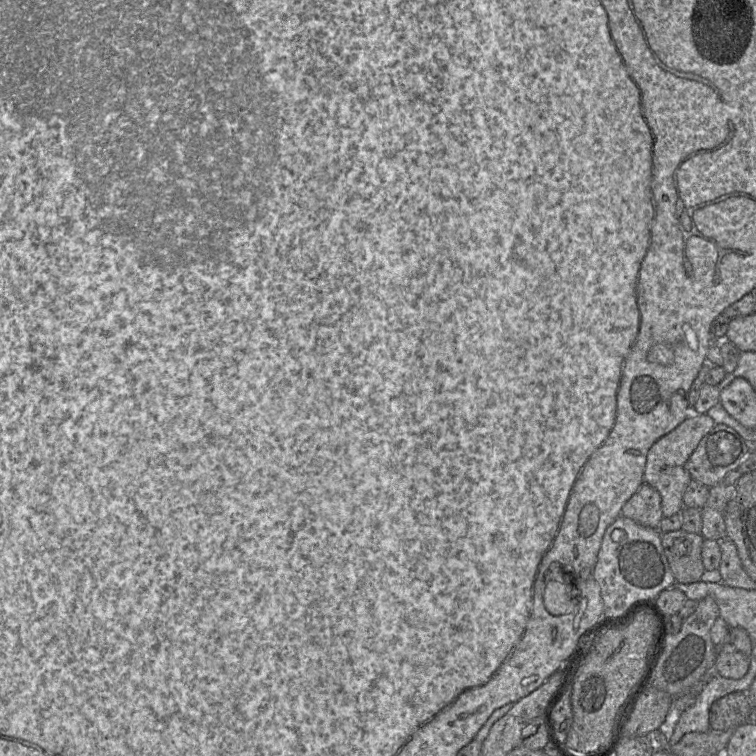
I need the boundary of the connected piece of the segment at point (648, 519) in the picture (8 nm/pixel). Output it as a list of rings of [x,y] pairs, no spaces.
[[[643,483],[623,505],[621,516],[644,527],[657,529],[664,517],[660,493],[651,485]]]

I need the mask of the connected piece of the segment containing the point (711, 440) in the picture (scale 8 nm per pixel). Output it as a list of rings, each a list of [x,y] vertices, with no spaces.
[[[715,423],[690,455],[685,468],[691,479],[710,488],[729,471],[737,470],[751,448],[733,428]]]

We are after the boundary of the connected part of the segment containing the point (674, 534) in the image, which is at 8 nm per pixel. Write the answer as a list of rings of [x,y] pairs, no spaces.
[[[682,529],[661,534],[661,544],[676,583],[690,584],[701,580],[705,572],[701,550],[703,536]]]

